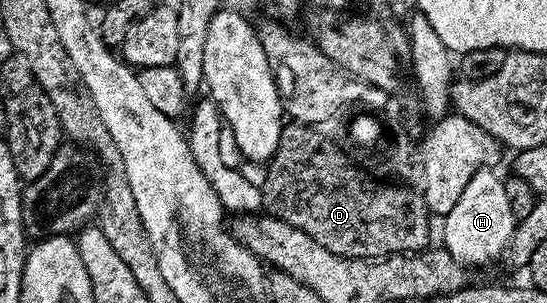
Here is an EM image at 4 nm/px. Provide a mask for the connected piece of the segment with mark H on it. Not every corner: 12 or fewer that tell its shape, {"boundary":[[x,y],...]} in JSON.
{"boundary":[[478,171],[442,220],[442,246],[471,269],[504,254],[515,214],[503,179]]}

